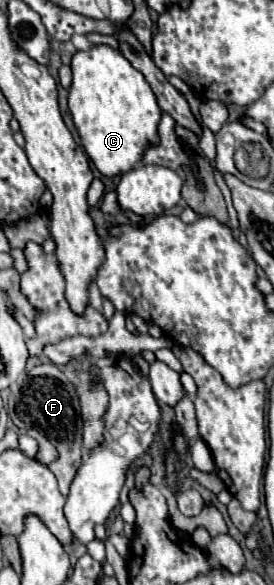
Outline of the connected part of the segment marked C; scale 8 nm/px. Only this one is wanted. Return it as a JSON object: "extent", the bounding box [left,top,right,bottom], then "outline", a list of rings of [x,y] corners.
{"extent":[69,44,163,176],"outline":[[[105,44],[93,46],[91,50],[75,52],[71,60],[71,70],[73,70],[73,82],[69,88],[69,110],[89,160],[105,176],[115,176],[131,170],[143,156],[145,146],[149,142],[157,142],[157,122],[163,110],[159,108],[151,86],[147,84],[145,76],[137,68],[133,68],[129,60],[125,60],[115,48],[109,48]]]}

